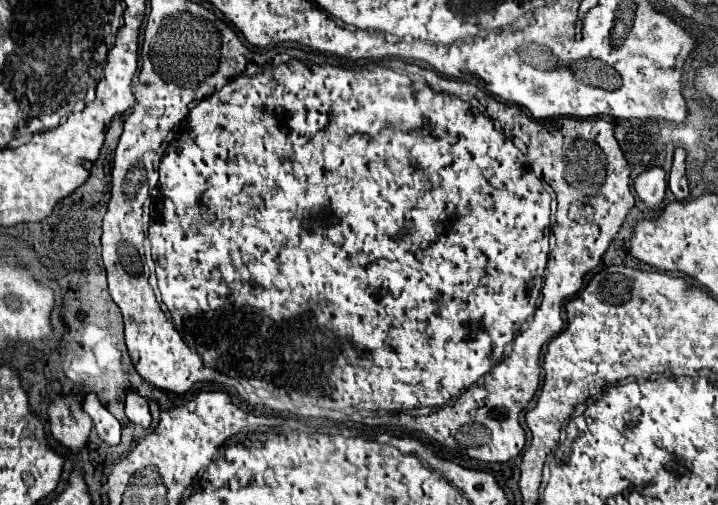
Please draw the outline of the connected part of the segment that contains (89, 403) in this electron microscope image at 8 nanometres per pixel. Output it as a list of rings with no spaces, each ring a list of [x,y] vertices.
[[[89,393],[83,401],[83,411],[93,419],[93,427],[97,429],[97,435],[107,445],[119,445],[121,441],[121,425],[119,421],[99,403],[95,393]]]

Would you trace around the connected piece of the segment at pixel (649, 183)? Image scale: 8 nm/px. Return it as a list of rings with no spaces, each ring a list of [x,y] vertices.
[[[653,167],[635,179],[635,191],[649,211],[655,211],[661,205],[665,189],[667,189],[667,181],[661,167]]]

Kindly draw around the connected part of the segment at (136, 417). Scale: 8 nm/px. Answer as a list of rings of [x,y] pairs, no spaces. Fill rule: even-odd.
[[[127,393],[127,397],[125,397],[125,415],[129,417],[131,423],[141,425],[143,429],[151,427],[151,413],[149,413],[147,399],[143,399],[137,393]]]

